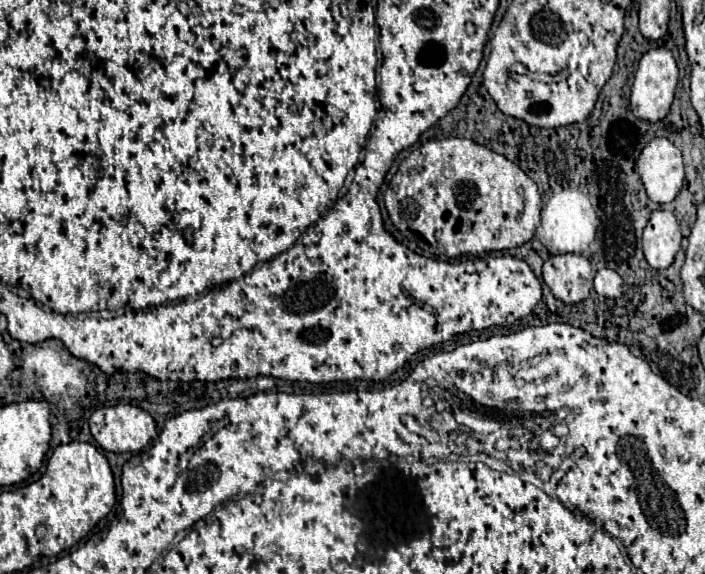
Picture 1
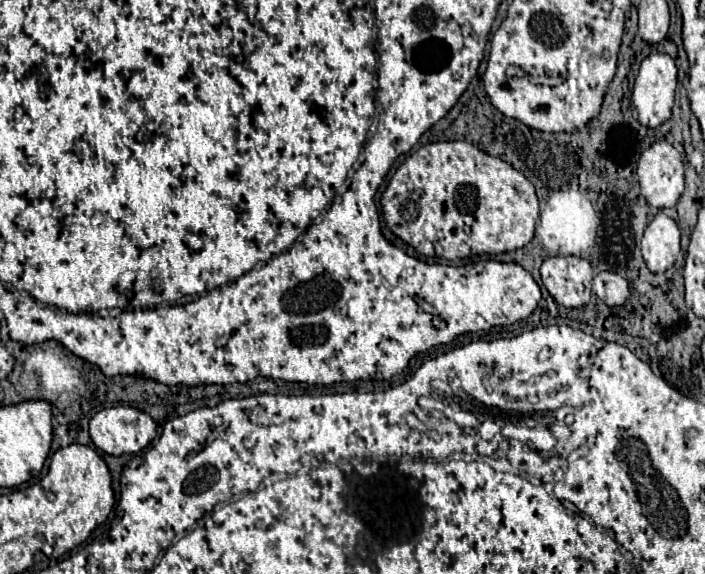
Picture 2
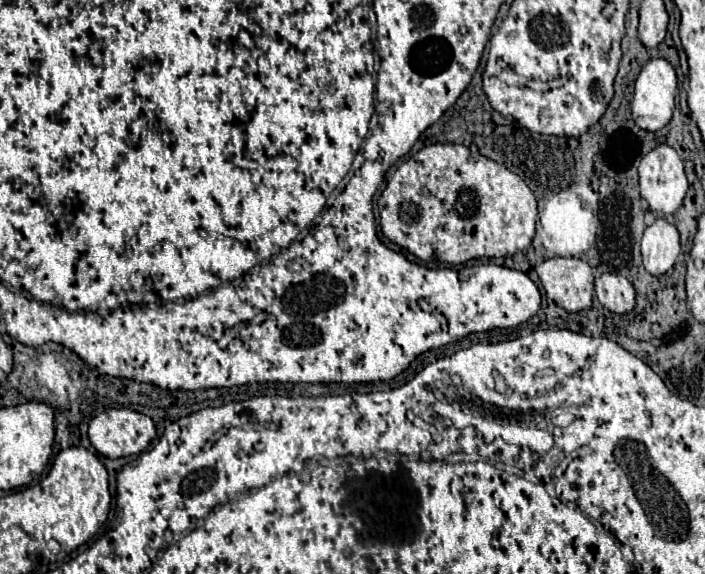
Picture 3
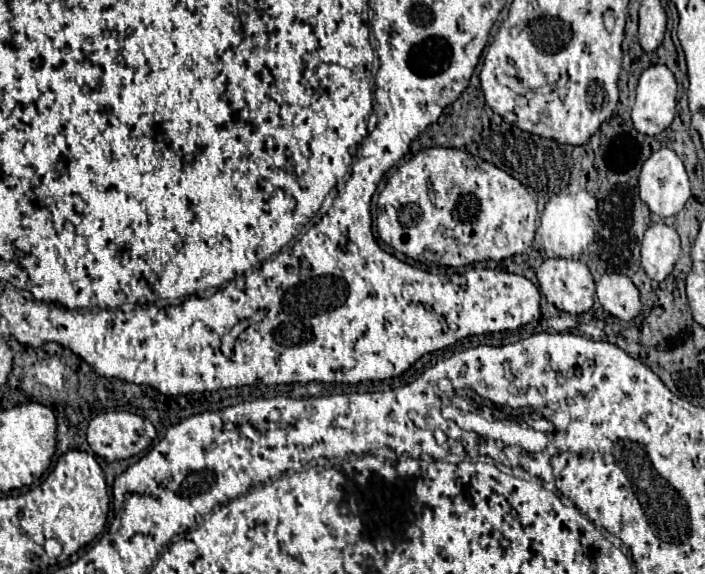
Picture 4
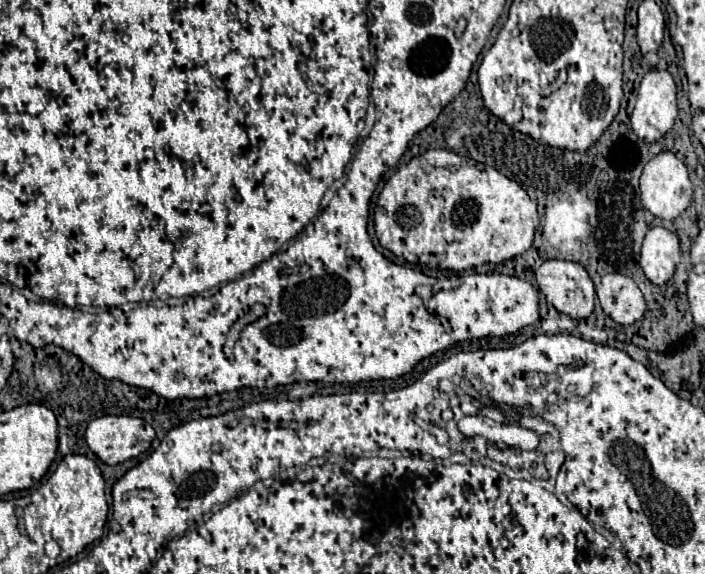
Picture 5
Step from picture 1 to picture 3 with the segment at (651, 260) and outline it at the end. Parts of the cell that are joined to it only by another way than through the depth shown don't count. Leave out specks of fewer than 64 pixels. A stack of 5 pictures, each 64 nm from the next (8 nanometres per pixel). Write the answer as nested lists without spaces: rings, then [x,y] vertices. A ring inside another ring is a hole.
[[[658,218],[644,230],[642,236],[642,260],[644,268],[652,276],[666,274],[680,254],[680,234],[674,224]]]

